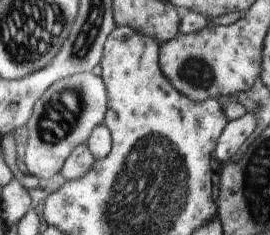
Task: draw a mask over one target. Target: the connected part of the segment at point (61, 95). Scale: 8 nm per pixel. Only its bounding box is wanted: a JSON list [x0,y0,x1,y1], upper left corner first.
[24,73,106,178]

